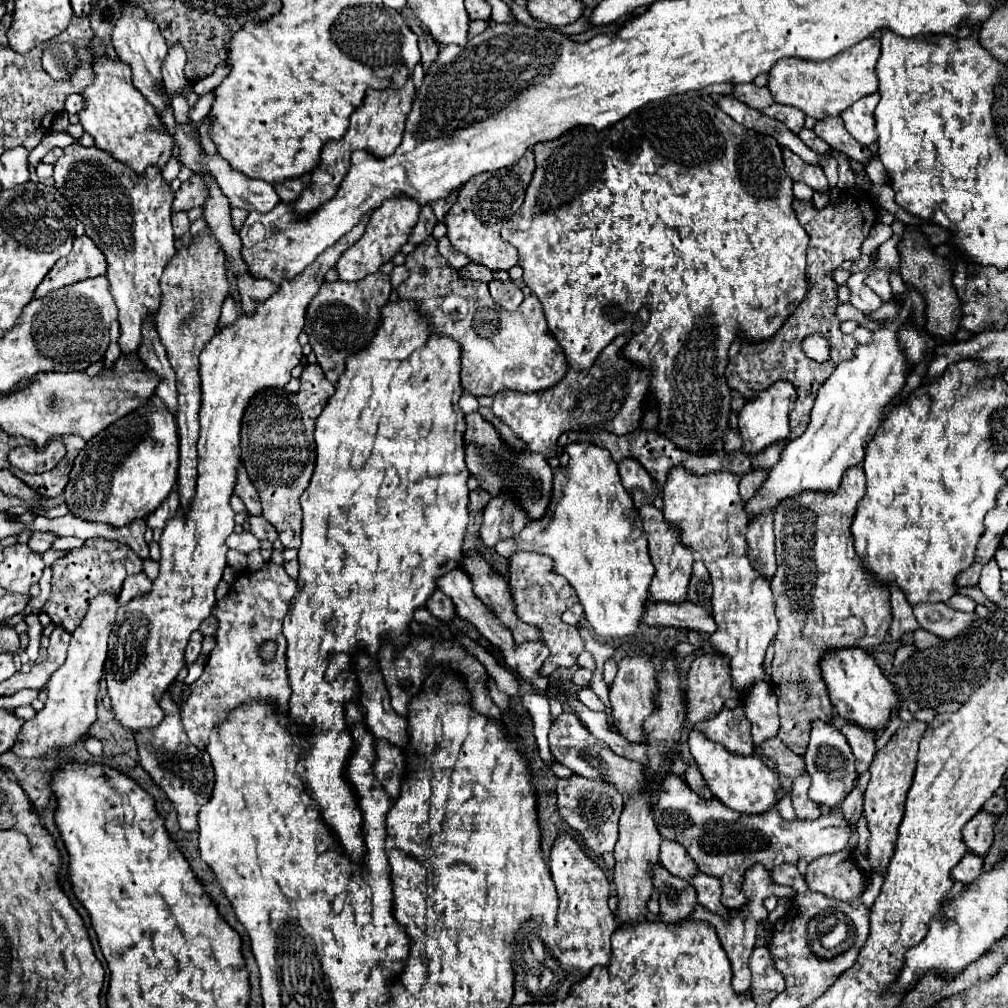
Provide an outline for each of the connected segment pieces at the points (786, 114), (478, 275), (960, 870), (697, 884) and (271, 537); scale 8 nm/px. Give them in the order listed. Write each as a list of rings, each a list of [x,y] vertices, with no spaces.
[[[774,103],[772,107],[766,107],[762,113],[770,115],[770,117],[774,117],[778,121],[782,121],[794,133],[800,133],[800,129],[804,127],[804,115],[802,115],[802,111],[798,111],[798,109],[790,107],[790,105]]]
[[[468,263],[466,267],[462,267],[460,271],[460,277],[466,277],[466,279],[478,279],[478,281],[492,281],[492,271],[490,269],[486,269],[486,267],[482,267],[480,263]]]
[[[968,851],[968,853],[964,855],[964,859],[954,867],[952,879],[954,879],[954,881],[964,881],[964,883],[976,881],[978,875],[982,873],[982,863],[984,863],[984,857]]]
[[[698,873],[698,875],[692,879],[692,885],[694,885],[696,893],[698,893],[698,903],[700,903],[702,907],[706,907],[708,911],[712,911],[714,915],[720,915],[722,919],[730,919],[730,911],[720,903],[722,883],[718,881],[718,877]]]
[[[250,517],[250,533],[256,535],[260,541],[266,539],[266,541],[274,543],[278,539],[274,527],[266,519],[262,519],[262,517]]]

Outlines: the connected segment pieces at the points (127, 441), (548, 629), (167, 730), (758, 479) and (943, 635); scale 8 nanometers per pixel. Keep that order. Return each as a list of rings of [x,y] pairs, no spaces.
[[[152,395],[146,405],[134,409],[126,417],[118,419],[116,423],[94,435],[86,443],[86,447],[78,453],[70,471],[70,481],[64,489],[66,505],[70,513],[78,519],[100,521],[112,527],[124,527],[136,519],[146,519],[168,499],[172,487],[176,485],[178,477],[176,471],[178,471],[178,431],[174,415],[158,395]]]
[[[518,551],[510,555],[508,561],[510,561],[508,581],[514,591],[514,603],[520,619],[524,623],[532,623],[542,629],[546,645],[550,647],[552,655],[558,657],[560,665],[566,665],[566,667],[574,665],[578,655],[584,651],[584,641],[580,637],[578,627],[562,623],[560,615],[578,601],[576,591],[570,587],[570,583],[566,583],[562,575],[552,571],[552,561],[548,555],[534,553],[534,551]]]
[[[164,695],[160,699],[160,707],[164,711],[162,723],[150,731],[140,731],[136,735],[140,765],[154,779],[154,783],[166,793],[166,797],[174,803],[174,807],[178,811],[180,829],[186,833],[192,833],[196,829],[196,819],[198,819],[200,807],[206,805],[212,797],[214,769],[212,769],[208,753],[198,751],[196,747],[192,747],[188,743],[186,731],[182,727],[180,715],[178,715],[178,707],[174,707],[174,701],[170,699],[170,695]]]
[[[754,469],[754,471],[746,473],[746,477],[742,477],[742,481],[740,481],[740,497],[744,501],[750,499],[750,495],[758,489],[758,483],[762,483],[762,479],[766,479],[766,471]]]
[[[920,603],[914,605],[916,621],[922,629],[938,635],[940,639],[956,639],[976,619],[974,613],[962,613],[946,603]]]

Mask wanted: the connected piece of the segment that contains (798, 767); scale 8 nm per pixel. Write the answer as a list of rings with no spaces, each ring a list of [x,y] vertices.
[[[770,739],[770,743],[762,743],[762,751],[756,751],[756,753],[770,757],[776,763],[778,773],[788,777],[788,779],[796,779],[796,777],[806,773],[804,757],[796,755],[794,751],[790,751],[782,743],[782,739]]]

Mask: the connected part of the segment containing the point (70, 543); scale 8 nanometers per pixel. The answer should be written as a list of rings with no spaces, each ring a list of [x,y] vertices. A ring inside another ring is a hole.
[[[75,537],[57,538],[52,545],[52,549],[68,551],[82,547],[84,546],[84,543],[84,540]]]

